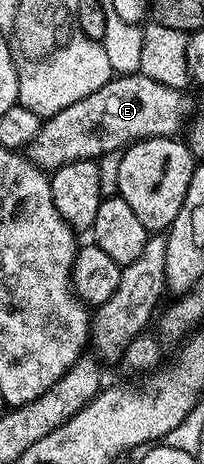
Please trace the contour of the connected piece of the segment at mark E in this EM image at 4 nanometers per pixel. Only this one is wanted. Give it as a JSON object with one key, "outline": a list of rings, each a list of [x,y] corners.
{"outline":[[[142,74],[116,75],[108,84],[101,86],[101,90],[93,90],[89,98],[81,98],[81,102],[73,102],[73,106],[65,106],[65,110],[46,117],[39,125],[37,138],[33,138],[33,142],[27,145],[25,155],[35,167],[54,170],[69,162],[98,161],[100,158],[110,157],[137,140],[147,139],[148,136],[174,137],[178,133],[175,131],[184,127],[185,117],[188,115],[187,104],[182,95],[184,93],[180,89],[162,85],[161,82],[155,82],[153,78]]]}

